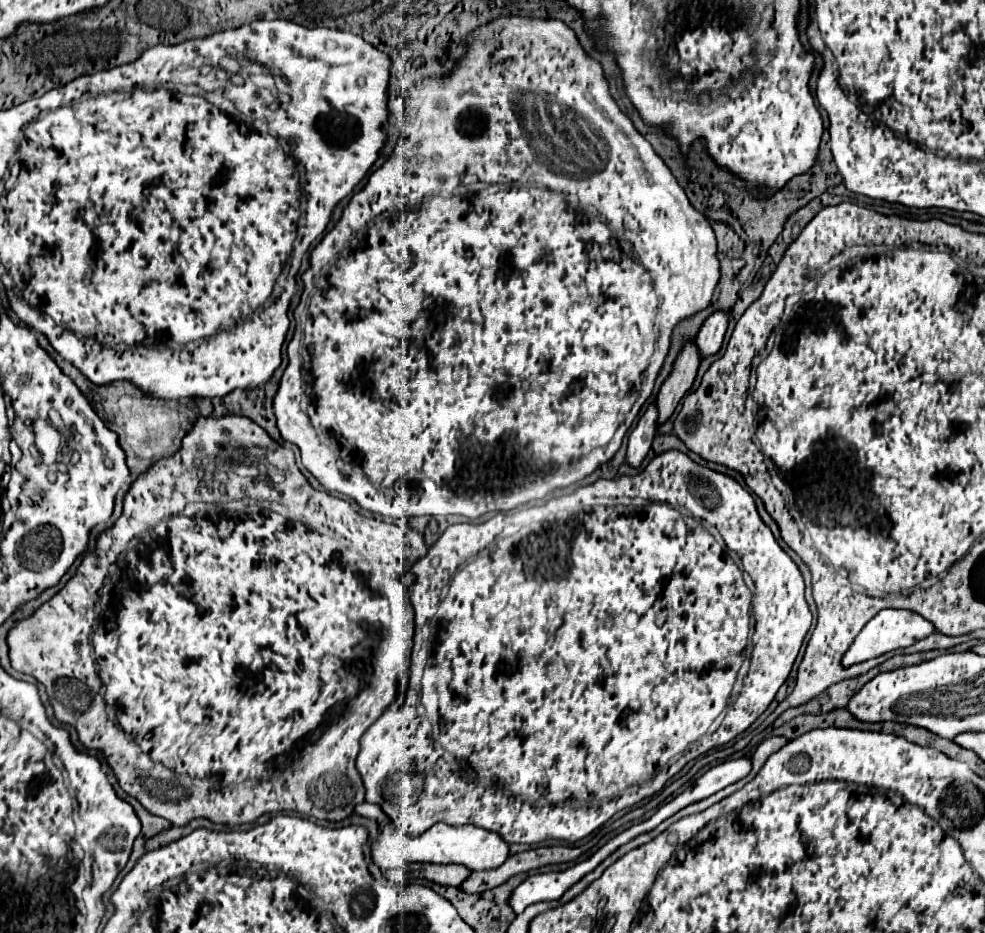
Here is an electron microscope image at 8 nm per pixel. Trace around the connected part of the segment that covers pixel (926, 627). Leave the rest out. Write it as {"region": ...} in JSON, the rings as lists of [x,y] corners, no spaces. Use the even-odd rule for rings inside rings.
{"region":[[[888,608],[888,610],[880,610],[864,628],[862,632],[854,638],[854,642],[850,644],[850,648],[846,650],[846,654],[842,656],[840,664],[844,668],[852,666],[852,664],[858,664],[858,662],[864,662],[864,660],[870,660],[870,658],[878,658],[886,652],[892,652],[896,648],[906,648],[906,646],[912,646],[914,642],[918,642],[920,638],[928,636],[934,632],[934,626],[920,618],[918,614],[912,614],[910,610],[894,610],[894,608]]]}

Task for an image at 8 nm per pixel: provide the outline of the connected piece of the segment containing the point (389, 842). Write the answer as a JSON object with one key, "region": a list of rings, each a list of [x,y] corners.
{"region":[[[362,802],[354,810],[358,816],[376,820],[380,826],[378,838],[372,842],[372,862],[380,870],[388,868],[400,868],[408,862],[432,862],[432,864],[460,864],[468,870],[488,870],[502,866],[508,858],[508,844],[502,838],[496,838],[496,834],[488,834],[488,830],[480,830],[476,826],[448,826],[448,824],[434,824],[430,830],[426,830],[420,836],[402,836],[398,838],[396,832],[390,826],[390,820],[376,804]]]}

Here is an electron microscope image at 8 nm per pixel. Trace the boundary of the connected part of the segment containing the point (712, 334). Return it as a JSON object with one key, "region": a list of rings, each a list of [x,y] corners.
{"region":[[[712,314],[702,330],[698,332],[698,338],[696,338],[696,346],[700,350],[700,358],[706,358],[706,356],[712,356],[720,350],[722,346],[722,338],[724,338],[724,332],[726,332],[726,326],[728,326],[728,314]]]}

